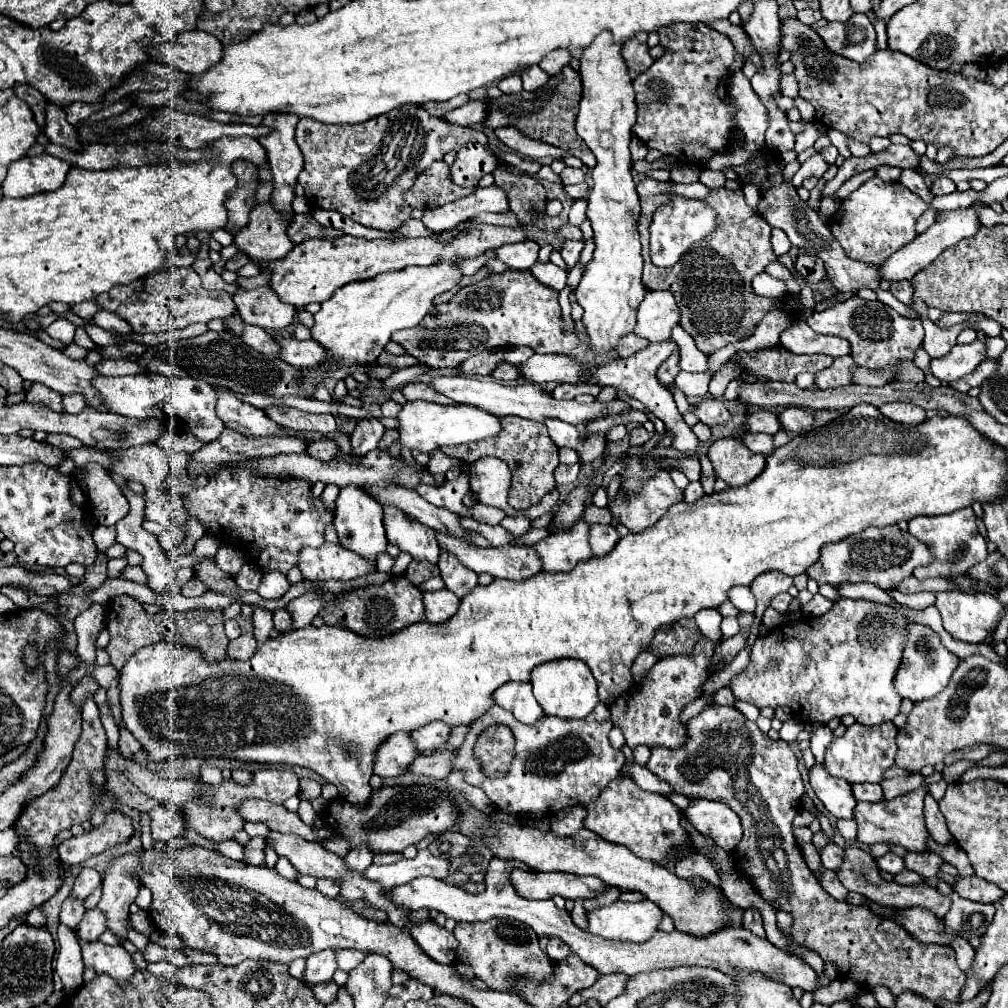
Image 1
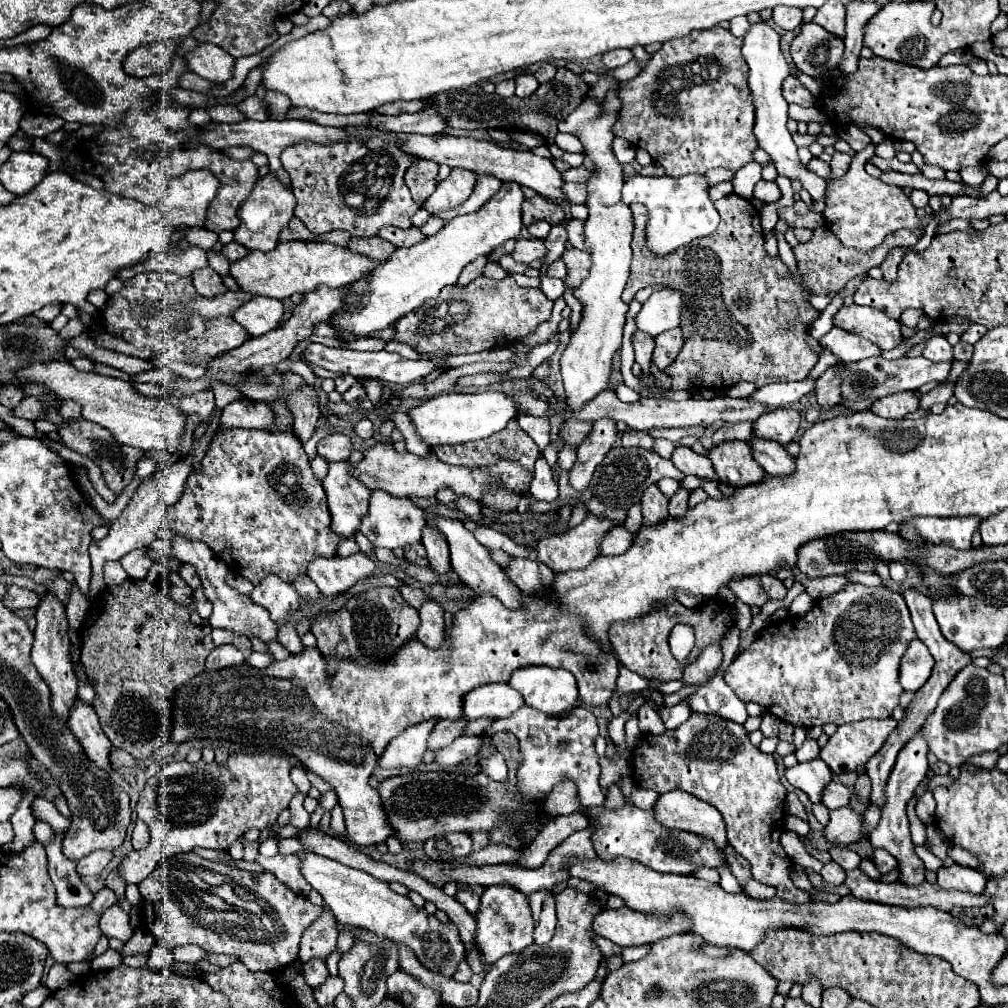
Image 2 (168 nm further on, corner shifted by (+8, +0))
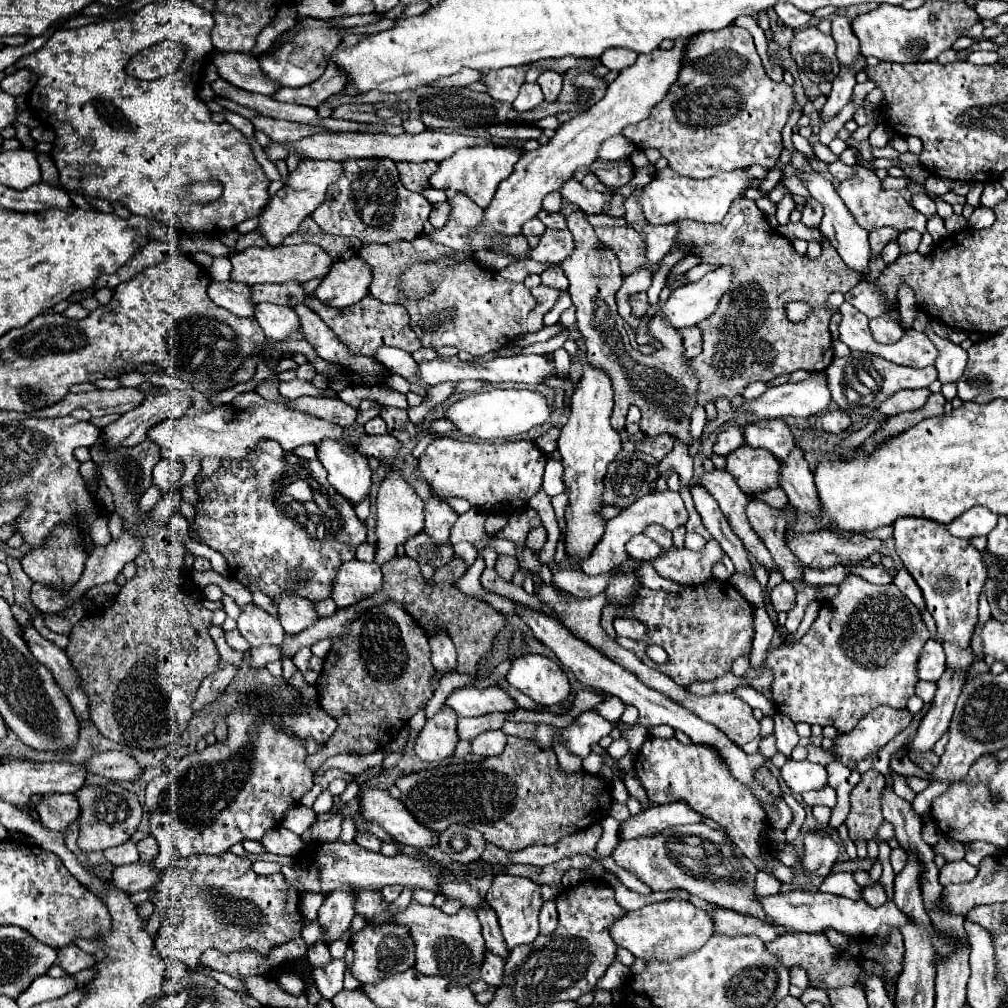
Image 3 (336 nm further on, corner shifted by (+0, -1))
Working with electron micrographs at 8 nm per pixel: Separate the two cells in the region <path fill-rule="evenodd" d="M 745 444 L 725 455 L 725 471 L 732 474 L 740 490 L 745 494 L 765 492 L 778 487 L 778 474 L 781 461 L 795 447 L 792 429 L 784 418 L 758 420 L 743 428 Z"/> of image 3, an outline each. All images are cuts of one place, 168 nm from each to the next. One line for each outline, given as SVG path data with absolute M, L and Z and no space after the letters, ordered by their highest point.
M784 418L758 420L743 428L745 445L767 449L780 461L795 447L792 429Z
M741 445L725 455L725 471L732 474L740 490L745 494L765 492L778 487L781 461L770 451Z

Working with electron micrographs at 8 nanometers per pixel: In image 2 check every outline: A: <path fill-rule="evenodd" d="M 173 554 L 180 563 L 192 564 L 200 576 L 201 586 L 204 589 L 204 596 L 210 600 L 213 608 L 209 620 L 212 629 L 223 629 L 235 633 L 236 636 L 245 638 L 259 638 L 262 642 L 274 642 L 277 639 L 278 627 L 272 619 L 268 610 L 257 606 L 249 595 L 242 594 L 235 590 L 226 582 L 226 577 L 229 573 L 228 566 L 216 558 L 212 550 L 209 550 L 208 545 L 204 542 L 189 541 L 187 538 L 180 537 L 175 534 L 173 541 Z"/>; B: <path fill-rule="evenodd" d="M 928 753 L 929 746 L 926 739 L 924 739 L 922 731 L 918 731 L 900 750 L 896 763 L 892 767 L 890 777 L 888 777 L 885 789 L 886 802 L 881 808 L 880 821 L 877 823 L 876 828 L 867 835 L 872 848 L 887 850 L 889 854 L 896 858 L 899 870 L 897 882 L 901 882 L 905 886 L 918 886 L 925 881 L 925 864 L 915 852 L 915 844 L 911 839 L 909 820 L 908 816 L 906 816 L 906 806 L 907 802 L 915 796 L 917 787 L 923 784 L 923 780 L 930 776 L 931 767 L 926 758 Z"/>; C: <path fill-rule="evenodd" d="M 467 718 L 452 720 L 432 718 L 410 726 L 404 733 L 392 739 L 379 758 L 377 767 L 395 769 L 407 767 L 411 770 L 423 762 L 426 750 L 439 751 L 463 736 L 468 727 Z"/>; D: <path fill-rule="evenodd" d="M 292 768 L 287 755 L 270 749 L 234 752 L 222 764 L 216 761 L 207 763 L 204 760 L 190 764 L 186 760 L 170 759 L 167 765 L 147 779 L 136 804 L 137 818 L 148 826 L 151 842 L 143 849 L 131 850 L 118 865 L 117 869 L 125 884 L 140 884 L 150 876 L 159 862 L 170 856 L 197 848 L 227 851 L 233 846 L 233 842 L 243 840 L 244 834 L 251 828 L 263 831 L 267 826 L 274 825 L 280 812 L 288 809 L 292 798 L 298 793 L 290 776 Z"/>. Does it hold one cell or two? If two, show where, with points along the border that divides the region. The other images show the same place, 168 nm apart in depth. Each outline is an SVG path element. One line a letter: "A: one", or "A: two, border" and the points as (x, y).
A: one
B: one
C: two, border (437, 721), (427, 737), (429, 748)
D: one

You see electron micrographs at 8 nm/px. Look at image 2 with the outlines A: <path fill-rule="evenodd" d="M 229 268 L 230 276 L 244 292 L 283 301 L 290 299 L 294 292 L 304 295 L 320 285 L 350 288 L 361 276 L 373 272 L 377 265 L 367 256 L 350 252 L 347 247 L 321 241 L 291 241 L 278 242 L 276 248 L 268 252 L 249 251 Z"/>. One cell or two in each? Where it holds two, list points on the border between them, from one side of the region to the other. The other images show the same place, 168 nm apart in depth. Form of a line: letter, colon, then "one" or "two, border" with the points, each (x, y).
A: one

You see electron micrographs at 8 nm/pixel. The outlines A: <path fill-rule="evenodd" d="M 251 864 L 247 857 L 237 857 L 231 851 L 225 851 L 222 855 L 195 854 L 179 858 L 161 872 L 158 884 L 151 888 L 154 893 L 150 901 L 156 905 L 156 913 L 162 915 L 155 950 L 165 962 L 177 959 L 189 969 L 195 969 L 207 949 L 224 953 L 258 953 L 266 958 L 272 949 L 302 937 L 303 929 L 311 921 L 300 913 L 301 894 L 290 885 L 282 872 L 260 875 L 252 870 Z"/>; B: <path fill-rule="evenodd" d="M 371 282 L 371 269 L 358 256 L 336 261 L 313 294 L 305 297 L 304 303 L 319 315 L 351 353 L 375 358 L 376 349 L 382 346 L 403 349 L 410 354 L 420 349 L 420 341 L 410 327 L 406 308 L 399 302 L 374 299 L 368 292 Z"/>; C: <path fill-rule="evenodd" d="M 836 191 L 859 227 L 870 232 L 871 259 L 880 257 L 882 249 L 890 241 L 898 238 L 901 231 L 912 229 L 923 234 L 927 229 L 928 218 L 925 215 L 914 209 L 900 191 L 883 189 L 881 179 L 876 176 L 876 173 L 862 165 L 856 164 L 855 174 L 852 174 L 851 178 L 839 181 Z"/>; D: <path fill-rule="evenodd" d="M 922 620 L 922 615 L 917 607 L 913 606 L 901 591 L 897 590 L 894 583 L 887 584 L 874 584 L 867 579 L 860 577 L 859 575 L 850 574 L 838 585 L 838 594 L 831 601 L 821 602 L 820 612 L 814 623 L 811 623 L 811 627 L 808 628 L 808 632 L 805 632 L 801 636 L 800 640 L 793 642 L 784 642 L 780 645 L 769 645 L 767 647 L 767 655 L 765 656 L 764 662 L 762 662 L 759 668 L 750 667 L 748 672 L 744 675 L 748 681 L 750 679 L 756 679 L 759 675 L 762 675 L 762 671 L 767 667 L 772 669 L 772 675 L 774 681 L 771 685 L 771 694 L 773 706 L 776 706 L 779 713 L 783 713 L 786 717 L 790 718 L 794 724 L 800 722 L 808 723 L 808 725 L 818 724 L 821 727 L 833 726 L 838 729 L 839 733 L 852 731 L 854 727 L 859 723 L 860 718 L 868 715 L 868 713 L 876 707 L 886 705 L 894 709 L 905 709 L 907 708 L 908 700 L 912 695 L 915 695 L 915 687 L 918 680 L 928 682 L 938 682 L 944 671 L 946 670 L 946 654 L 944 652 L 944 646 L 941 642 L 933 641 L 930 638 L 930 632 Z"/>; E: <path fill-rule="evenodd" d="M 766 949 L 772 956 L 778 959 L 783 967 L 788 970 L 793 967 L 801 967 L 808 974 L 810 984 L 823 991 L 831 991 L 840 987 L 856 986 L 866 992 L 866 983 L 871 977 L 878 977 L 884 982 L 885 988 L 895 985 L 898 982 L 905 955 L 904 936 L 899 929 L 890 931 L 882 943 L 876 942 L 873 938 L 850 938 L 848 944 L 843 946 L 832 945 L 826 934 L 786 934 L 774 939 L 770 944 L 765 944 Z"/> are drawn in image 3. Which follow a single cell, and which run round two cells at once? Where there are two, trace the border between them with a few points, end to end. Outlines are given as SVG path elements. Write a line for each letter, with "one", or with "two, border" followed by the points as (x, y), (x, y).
A: one
B: two, border (313, 294), (321, 302), (336, 308), (350, 306), (364, 295), (369, 294)
C: two, border (900, 231), (893, 227), (880, 226), (870, 232)
D: two, border (930, 639), (921, 647), (917, 658), (916, 676), (919, 679)
E: one

